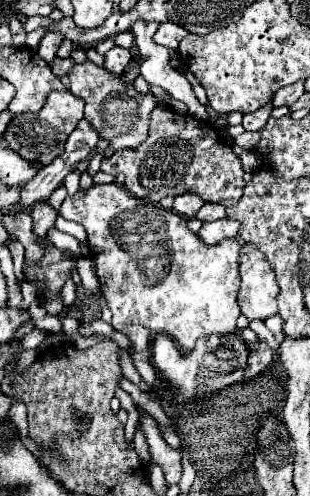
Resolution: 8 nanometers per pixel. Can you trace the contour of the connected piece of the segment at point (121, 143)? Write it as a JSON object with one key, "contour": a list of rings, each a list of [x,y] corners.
{"contour":[[[86,60],[82,64],[74,64],[68,72],[70,92],[86,102],[84,118],[94,126],[100,138],[110,140],[114,150],[136,148],[146,140],[150,112],[154,110],[154,98],[150,94],[138,94],[132,84],[122,84],[122,78],[106,72],[102,66]]]}

